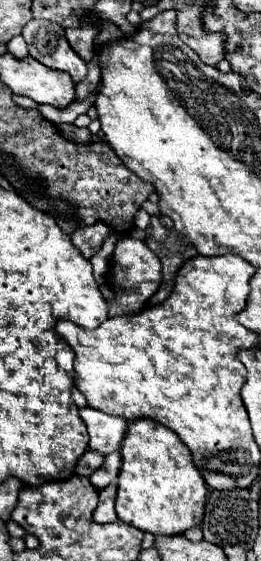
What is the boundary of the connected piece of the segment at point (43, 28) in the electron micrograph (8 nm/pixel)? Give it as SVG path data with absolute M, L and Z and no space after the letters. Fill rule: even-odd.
M32 19L22 31L30 55L58 71L66 71L74 83L86 79L88 67L86 61L80 59L64 37L64 29L60 25L52 25L52 21Z

